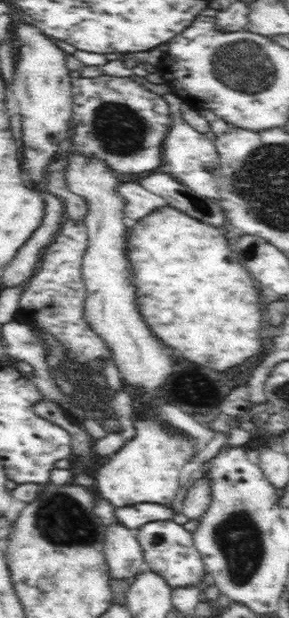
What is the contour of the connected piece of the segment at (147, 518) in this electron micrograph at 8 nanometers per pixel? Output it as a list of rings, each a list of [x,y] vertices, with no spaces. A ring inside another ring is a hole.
[[[139,504],[139,506],[125,506],[114,510],[117,523],[127,525],[129,529],[137,530],[140,526],[148,522],[165,521],[175,516],[173,508],[167,506],[153,506],[149,504]]]

